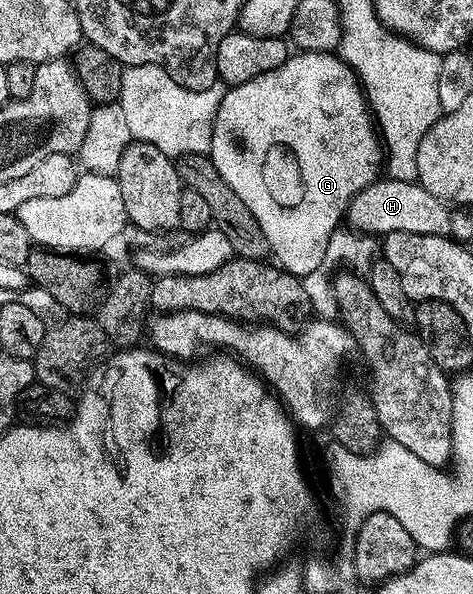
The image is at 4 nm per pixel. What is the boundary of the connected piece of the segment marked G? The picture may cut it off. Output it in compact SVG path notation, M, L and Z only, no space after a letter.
M298 51L287 57L284 65L280 65L260 77L252 77L252 81L244 81L244 85L230 87L225 92L216 113L209 156L216 165L216 173L220 173L220 177L224 177L224 181L228 181L228 189L232 189L232 193L236 193L236 197L240 197L240 201L244 201L244 205L248 205L248 209L252 209L252 217L256 217L256 221L260 221L260 229L264 229L264 237L268 237L268 245L273 258L278 258L275 259L277 266L288 272L289 275L310 277L313 270L324 261L330 234L340 227L343 222L341 219L347 218L352 200L367 185L379 178L378 166L383 166L384 163L384 147L376 134L376 127L372 122L372 114L367 106L366 96L349 64L339 58L337 54L328 51Z

